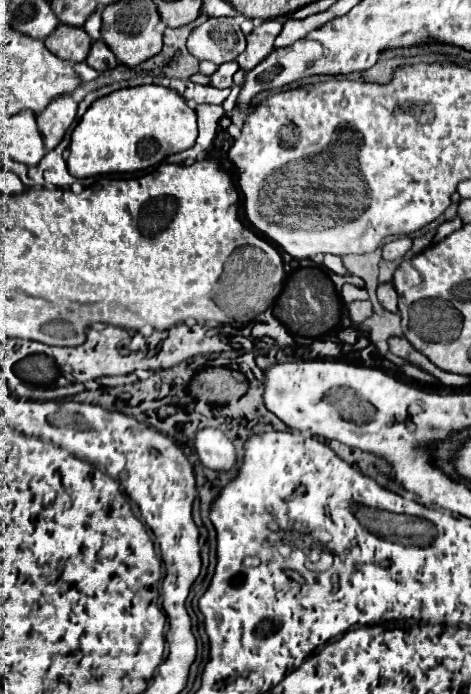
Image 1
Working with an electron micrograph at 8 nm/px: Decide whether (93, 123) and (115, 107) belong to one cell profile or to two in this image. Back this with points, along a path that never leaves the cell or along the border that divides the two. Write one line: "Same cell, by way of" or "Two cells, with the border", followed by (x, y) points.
Same cell, by way of (105, 121)

